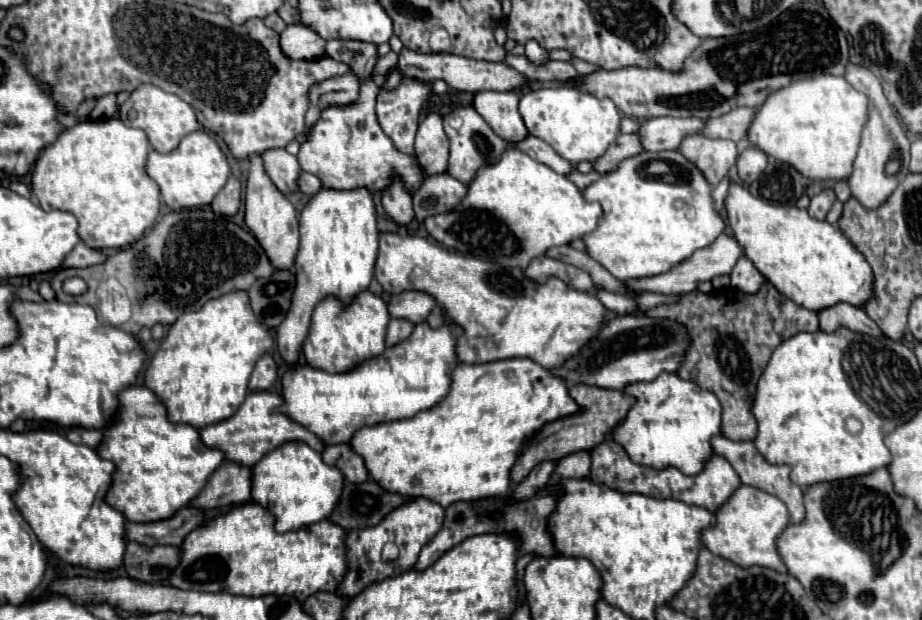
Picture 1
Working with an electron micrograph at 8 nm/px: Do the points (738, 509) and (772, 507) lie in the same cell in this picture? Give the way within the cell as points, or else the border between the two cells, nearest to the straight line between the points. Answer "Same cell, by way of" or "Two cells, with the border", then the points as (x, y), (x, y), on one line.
Same cell, by way of (755, 514)

